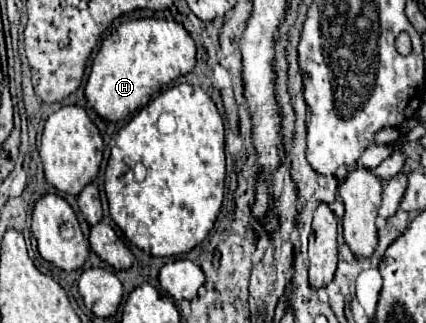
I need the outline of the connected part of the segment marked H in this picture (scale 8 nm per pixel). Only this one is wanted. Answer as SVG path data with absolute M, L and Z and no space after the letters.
M133 19L105 37L85 85L89 107L105 121L121 121L195 67L195 43L183 25L167 19Z

